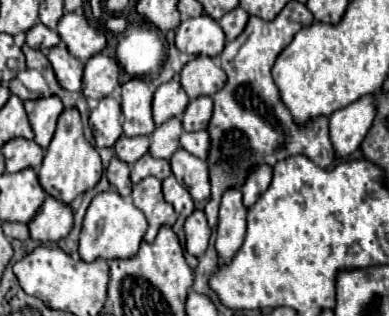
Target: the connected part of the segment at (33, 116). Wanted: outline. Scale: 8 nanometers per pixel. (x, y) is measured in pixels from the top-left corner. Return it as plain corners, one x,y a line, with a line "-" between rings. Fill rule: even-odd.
42,97
42,99
34,99
34,101
26,101
24,103
26,113
30,117
32,129
34,129
34,141
46,149
50,145
50,139
54,137
56,131
56,123
58,123
58,115
64,111
64,105
58,97

